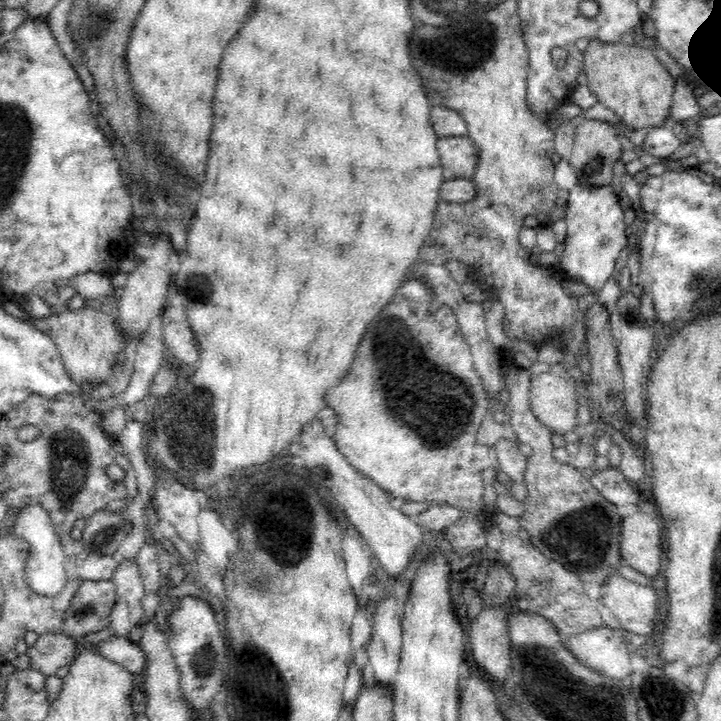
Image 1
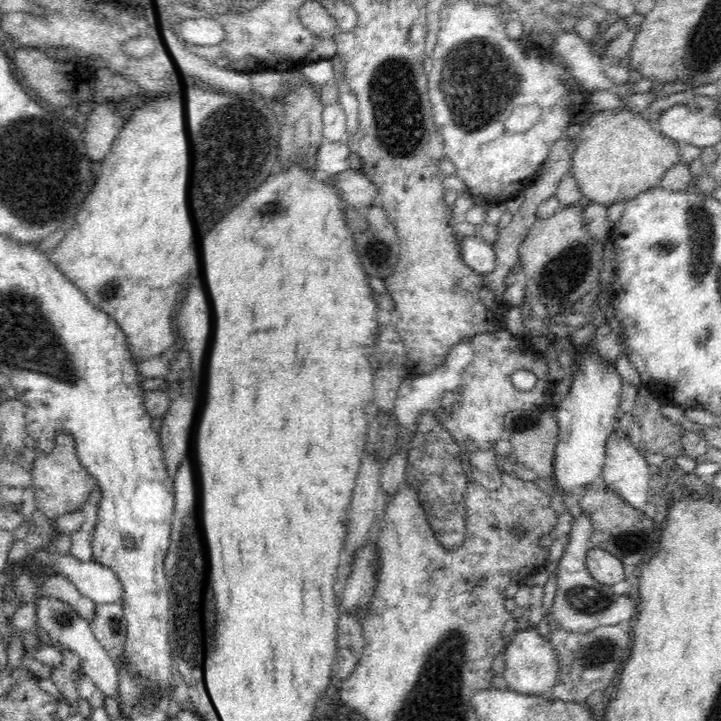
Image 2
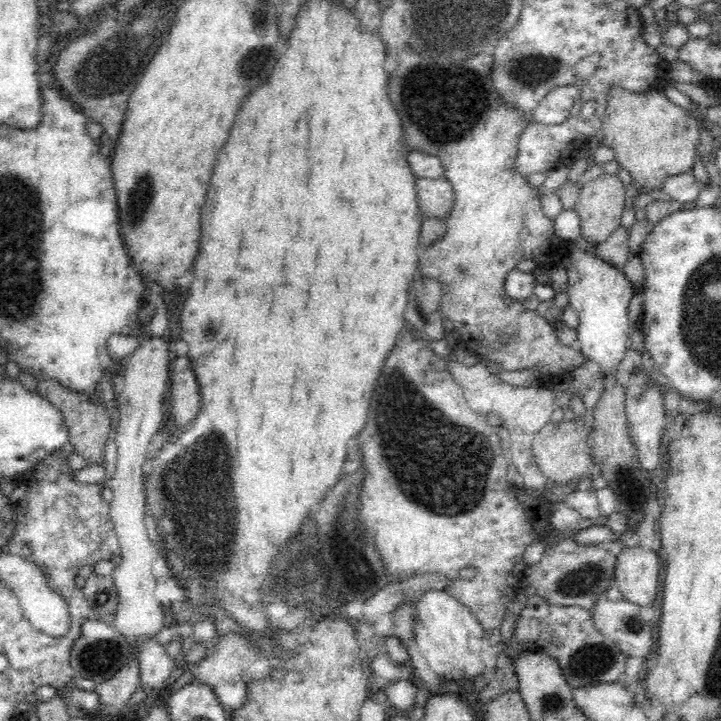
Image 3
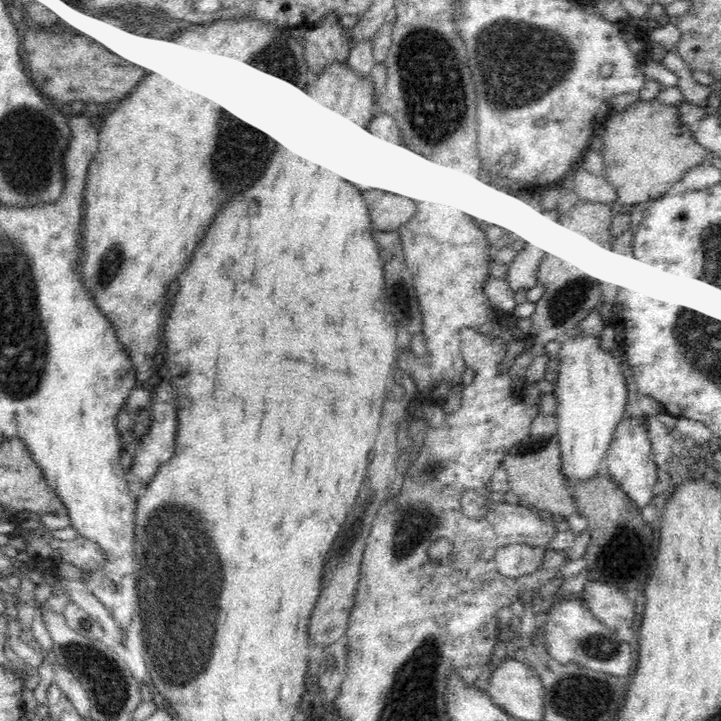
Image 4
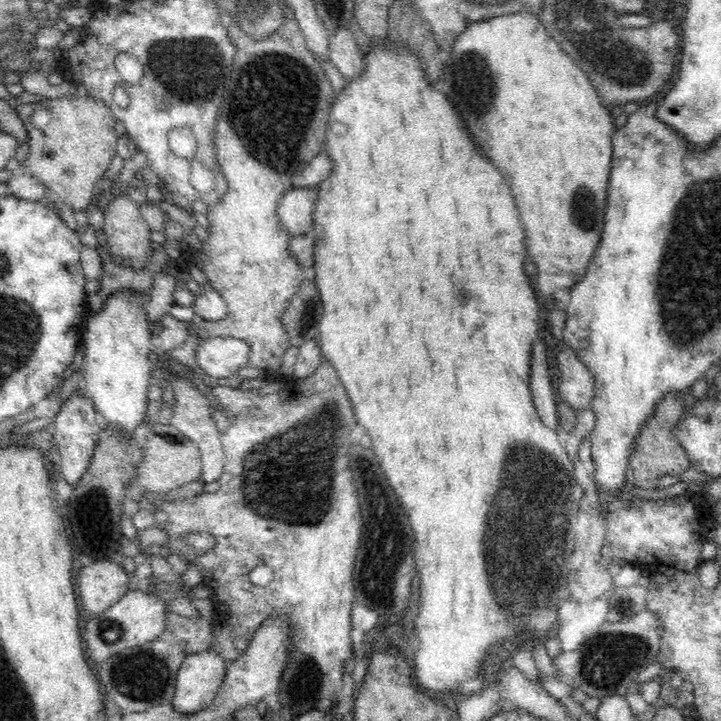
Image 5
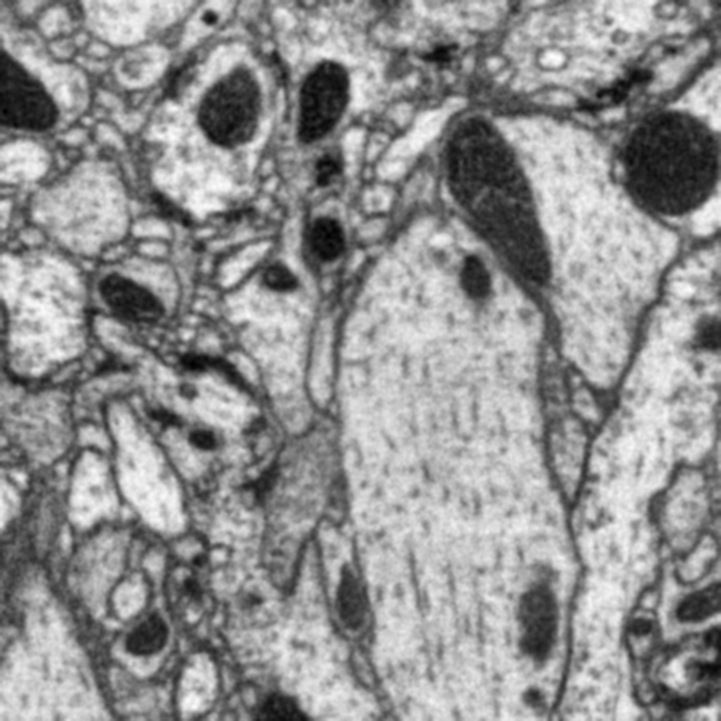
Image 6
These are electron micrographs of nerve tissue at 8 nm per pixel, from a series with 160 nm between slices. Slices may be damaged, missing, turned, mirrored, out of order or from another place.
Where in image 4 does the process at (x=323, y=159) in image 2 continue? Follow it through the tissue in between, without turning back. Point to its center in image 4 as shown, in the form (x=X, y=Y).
(x=382, y=131)

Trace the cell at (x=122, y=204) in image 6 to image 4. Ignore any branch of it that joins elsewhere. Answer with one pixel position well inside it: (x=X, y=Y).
(x=646, y=151)

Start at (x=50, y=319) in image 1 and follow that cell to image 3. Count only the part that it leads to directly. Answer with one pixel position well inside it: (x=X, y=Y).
(x=88, y=427)

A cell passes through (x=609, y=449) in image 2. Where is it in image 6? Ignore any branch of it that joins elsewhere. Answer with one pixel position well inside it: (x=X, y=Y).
(x=93, y=496)

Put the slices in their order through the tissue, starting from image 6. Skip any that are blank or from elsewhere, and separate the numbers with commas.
6, 2, 4, 5, 3, 1

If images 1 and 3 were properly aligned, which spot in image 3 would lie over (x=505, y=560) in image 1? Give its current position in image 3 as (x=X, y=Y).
(x=526, y=613)

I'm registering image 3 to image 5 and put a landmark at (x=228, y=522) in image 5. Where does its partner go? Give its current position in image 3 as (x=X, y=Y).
(x=503, y=519)

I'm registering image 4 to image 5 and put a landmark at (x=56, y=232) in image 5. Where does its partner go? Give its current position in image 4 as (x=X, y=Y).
(x=666, y=213)

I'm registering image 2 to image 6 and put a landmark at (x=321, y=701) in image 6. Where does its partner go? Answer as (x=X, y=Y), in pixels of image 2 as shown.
(x=395, y=705)

